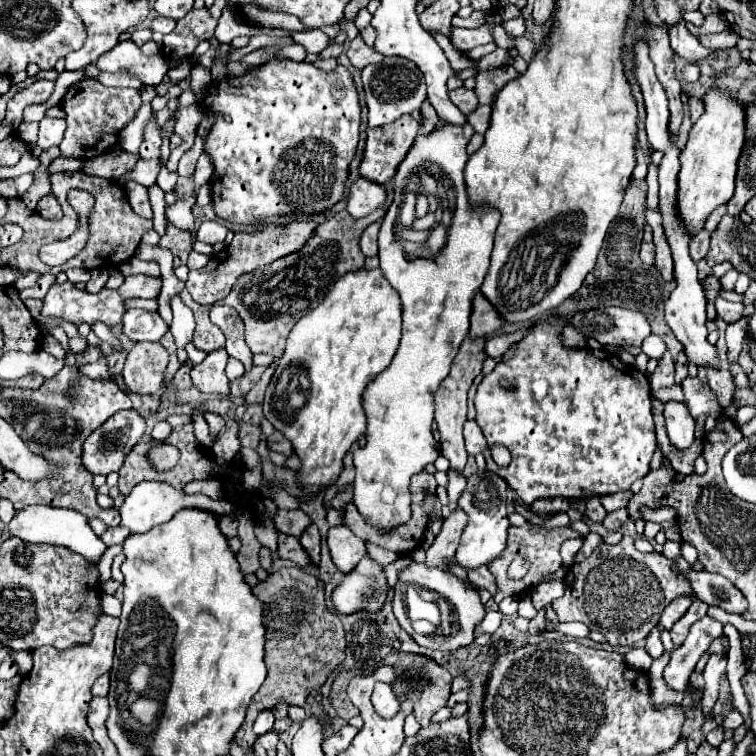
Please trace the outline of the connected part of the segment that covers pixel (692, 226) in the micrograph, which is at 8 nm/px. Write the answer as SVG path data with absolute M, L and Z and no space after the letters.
M717 90L705 96L705 114L693 124L689 132L687 146L679 154L681 170L677 174L677 214L681 224L685 226L687 234L693 236L703 230L707 216L721 204L727 204L735 190L735 172L739 152L743 150L745 142L745 120L743 120L743 106L719 94Z

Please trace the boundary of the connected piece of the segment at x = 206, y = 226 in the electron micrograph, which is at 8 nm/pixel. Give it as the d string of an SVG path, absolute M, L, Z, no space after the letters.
M201 222L199 228L197 228L197 240L205 242L205 244L217 244L217 242L223 242L227 236L227 228L219 222Z

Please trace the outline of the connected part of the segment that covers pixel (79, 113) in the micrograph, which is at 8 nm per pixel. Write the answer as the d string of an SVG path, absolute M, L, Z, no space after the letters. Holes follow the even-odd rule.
M89 78L89 80L69 86L69 90L61 102L67 112L67 130L65 130L63 142L59 144L61 156L89 160L89 158L101 156L103 152L107 152L109 148L113 148L117 144L121 130L135 118L135 114L141 106L141 96L139 96L139 90L105 88L97 80ZM83 92L85 92L85 96L83 96Z

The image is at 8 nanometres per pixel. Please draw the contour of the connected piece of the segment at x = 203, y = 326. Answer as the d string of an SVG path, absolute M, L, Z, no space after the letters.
M181 290L179 296L181 296L183 302L193 310L195 320L197 320L197 328L195 328L195 336L193 336L195 348L205 350L205 352L213 352L213 350L225 348L225 336L223 336L221 330L219 330L215 324L211 324L211 320L209 320L209 308L211 308L211 306L201 306L201 304L197 304L187 290Z

